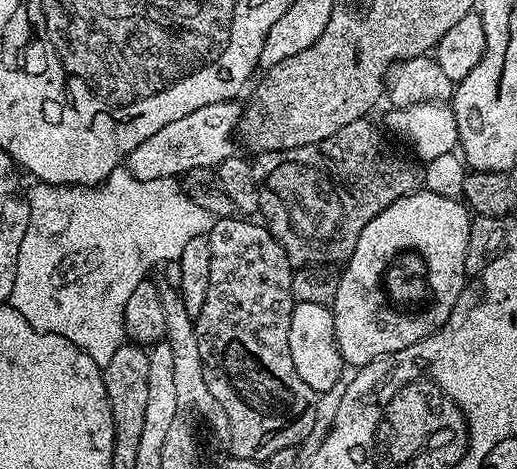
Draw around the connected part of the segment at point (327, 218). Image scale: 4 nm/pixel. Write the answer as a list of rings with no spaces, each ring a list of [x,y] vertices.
[[[358,118],[353,124],[345,124],[345,128],[341,128],[341,132],[333,132],[333,136],[329,136],[329,144],[335,152],[335,162],[337,162],[337,172],[343,176],[343,180],[349,184],[345,192],[339,192],[339,196],[343,196],[343,200],[347,202],[339,202],[339,204],[311,204],[311,202],[273,202],[273,192],[259,192],[259,209],[258,213],[263,214],[262,221],[265,223],[267,230],[281,244],[281,248],[285,248],[287,258],[291,262],[292,267],[300,266],[326,266],[330,267],[331,262],[339,262],[345,264],[353,256],[353,248],[357,248],[357,240],[361,236],[361,232],[365,228],[365,224],[369,224],[369,220],[373,220],[373,216],[377,216],[381,212],[385,212],[385,208],[389,208],[389,204],[393,204],[397,200],[401,200],[405,196],[415,193],[424,185],[423,171],[424,167],[418,161],[412,160],[406,153],[398,154],[389,143],[383,139],[384,131],[371,123],[367,118]]]

